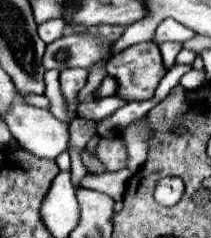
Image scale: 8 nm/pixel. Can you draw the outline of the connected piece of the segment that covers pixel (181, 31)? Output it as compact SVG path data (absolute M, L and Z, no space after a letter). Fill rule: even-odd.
M167 18L155 30L155 40L153 42L155 44L163 44L163 42L169 42L169 40L173 40L173 42L185 42L185 40L189 40L193 36L195 36L195 32L191 32L191 28L179 24L177 20Z

